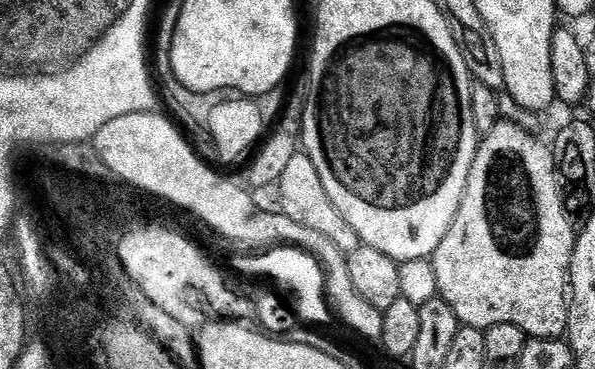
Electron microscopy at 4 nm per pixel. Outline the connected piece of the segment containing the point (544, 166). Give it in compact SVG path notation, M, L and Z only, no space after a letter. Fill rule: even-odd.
M499 119L488 133L482 134L479 150L475 152L473 167L469 171L469 179L465 187L465 195L461 199L461 207L455 216L455 222L449 227L445 239L437 247L433 258L437 275L438 296L457 315L460 326L468 325L484 331L494 325L512 325L517 327L528 338L540 341L554 341L562 338L567 332L567 315L569 312L569 278L571 277L571 256L575 250L577 229L567 213L565 193L561 188L561 178L557 172L554 152L538 141L534 132L528 132L514 122Z

